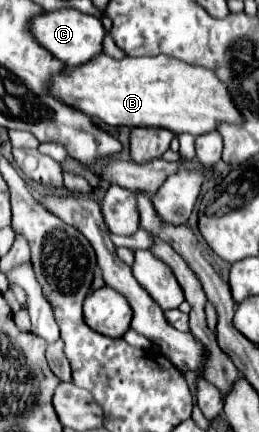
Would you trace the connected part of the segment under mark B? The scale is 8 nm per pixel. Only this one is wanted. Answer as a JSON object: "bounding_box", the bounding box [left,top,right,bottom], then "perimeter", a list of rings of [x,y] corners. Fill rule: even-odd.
{"bounding_box":[49,54,243,136],"perimeter":[[[99,54],[83,66],[67,68],[67,72],[53,76],[49,88],[57,100],[87,112],[89,116],[97,116],[109,126],[147,126],[165,128],[177,136],[183,132],[201,136],[217,130],[223,122],[243,124],[243,116],[239,116],[239,110],[231,104],[227,84],[223,84],[215,72],[167,56],[127,56],[123,60],[113,60],[107,54]]]}

